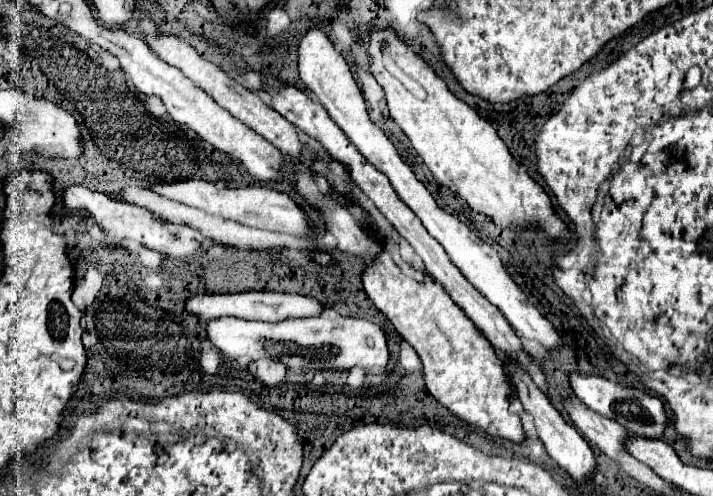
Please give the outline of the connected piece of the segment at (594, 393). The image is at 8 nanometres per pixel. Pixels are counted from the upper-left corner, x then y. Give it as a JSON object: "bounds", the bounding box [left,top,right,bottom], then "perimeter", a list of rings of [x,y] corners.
{"bounds":[571,373,669,439],"perimeter":[[[571,373],[571,387],[573,393],[593,411],[597,411],[599,415],[607,417],[607,419],[615,419],[617,423],[621,423],[629,433],[645,437],[645,439],[661,439],[669,417],[665,411],[665,405],[659,397],[651,397],[635,387],[621,387],[619,383],[613,383],[609,379],[603,377],[595,377],[595,375],[579,375],[579,373]]]}

